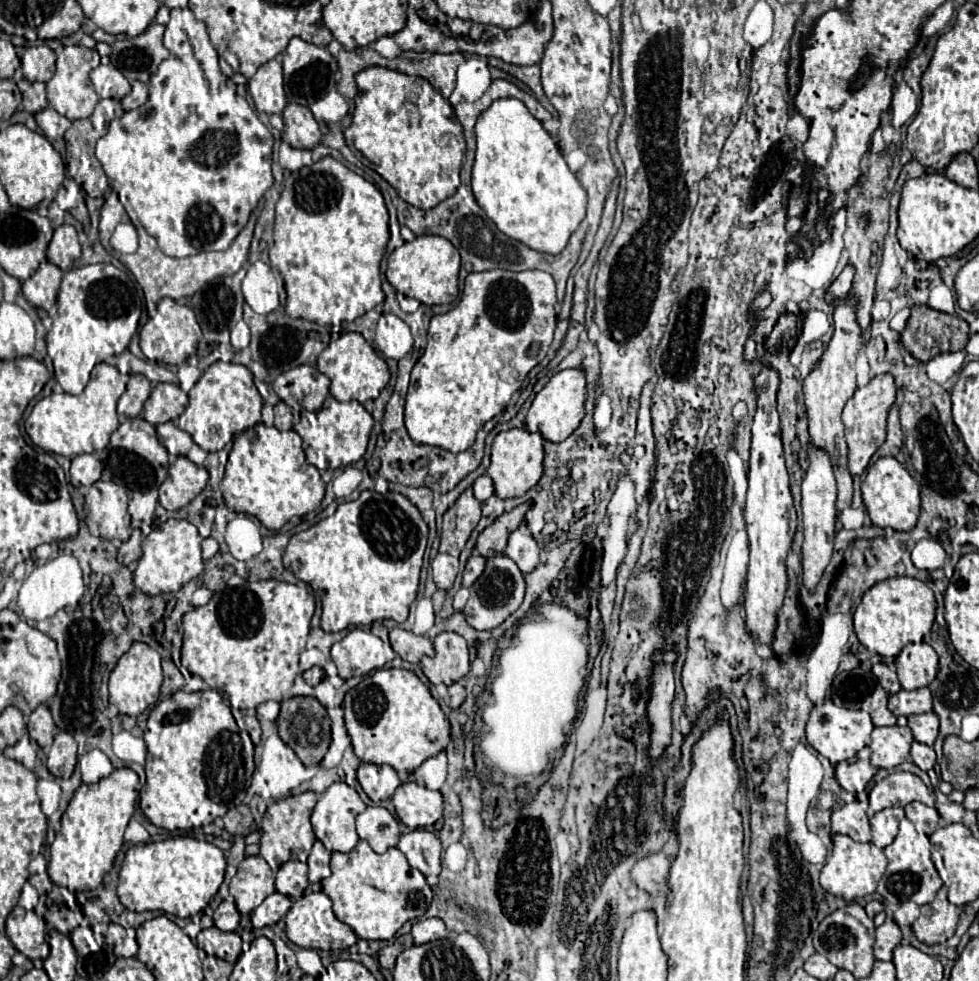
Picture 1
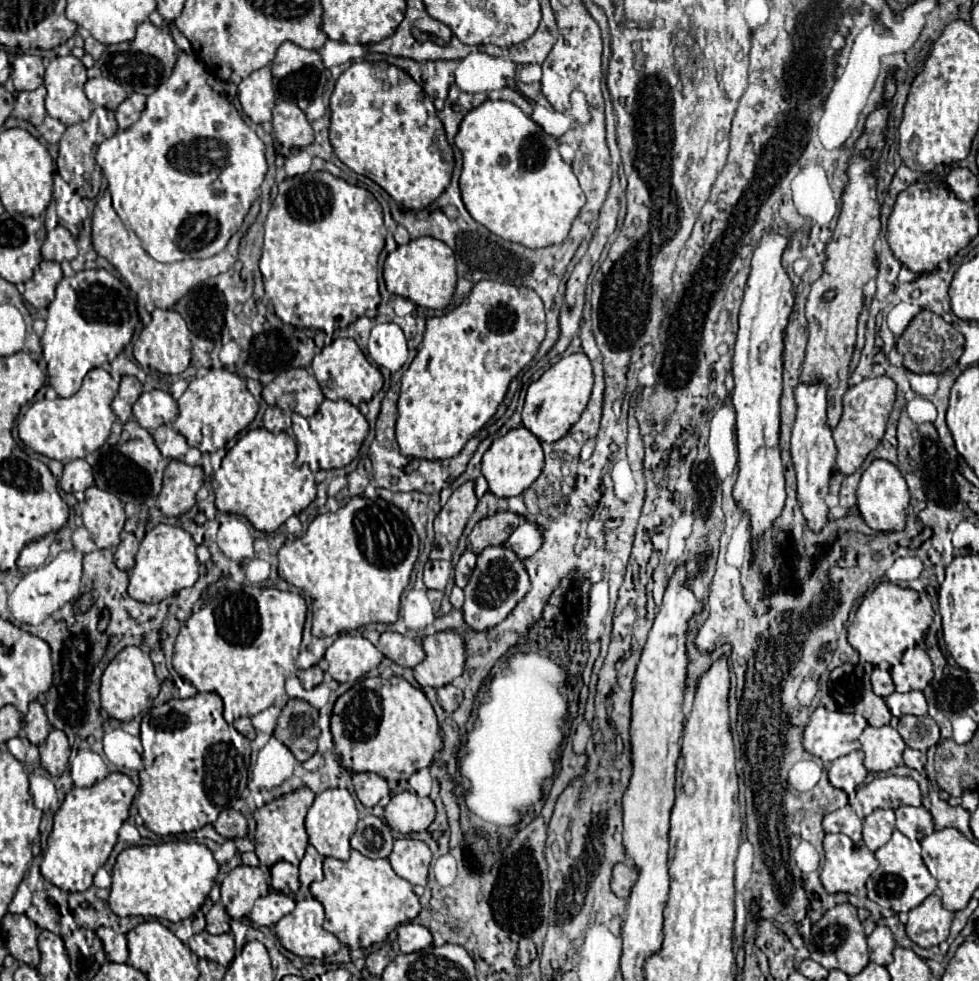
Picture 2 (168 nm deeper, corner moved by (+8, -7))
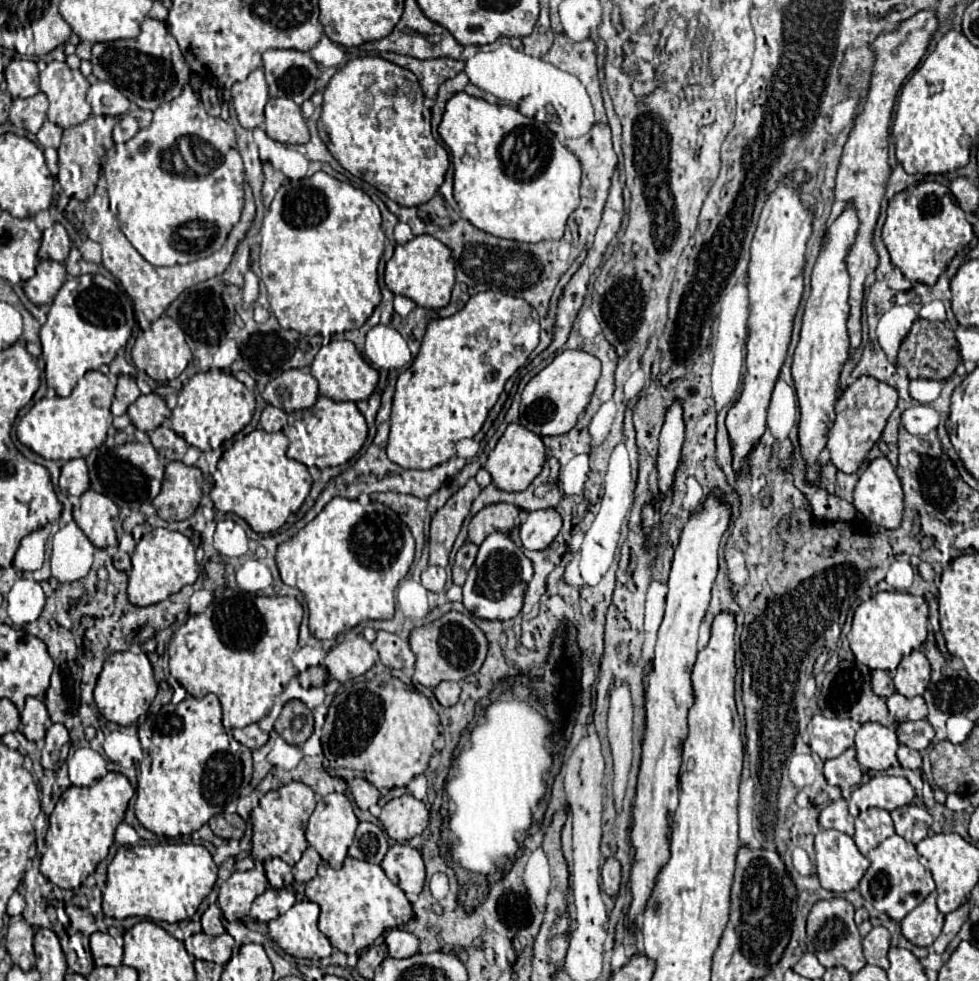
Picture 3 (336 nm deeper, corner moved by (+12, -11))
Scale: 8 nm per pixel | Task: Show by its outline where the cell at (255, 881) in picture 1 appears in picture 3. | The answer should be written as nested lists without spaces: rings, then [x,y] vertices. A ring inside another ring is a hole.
[[[253,868],[247,872],[233,872],[227,882],[219,888],[219,906],[223,916],[233,922],[249,914],[253,900],[269,888],[263,868]]]

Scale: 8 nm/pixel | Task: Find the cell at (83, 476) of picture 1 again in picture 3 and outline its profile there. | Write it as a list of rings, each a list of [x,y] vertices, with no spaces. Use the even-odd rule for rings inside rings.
[[[83,458],[69,460],[61,466],[59,490],[65,496],[81,496],[90,487],[89,471]]]

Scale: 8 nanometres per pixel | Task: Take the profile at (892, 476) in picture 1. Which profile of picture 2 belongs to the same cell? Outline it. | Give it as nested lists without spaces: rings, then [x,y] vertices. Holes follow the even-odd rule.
[[[873,460],[871,466],[863,472],[857,488],[857,508],[865,524],[875,532],[903,530],[907,518],[907,506],[909,506],[909,490],[897,466],[893,466],[887,460]]]

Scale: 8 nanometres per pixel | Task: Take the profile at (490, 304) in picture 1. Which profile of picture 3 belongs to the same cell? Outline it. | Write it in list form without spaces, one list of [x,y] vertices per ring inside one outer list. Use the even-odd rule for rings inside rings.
[[[481,292],[453,316],[431,320],[421,350],[411,364],[409,380],[397,380],[397,390],[391,409],[391,434],[387,456],[391,462],[409,470],[429,470],[457,454],[455,444],[463,438],[473,438],[489,410],[499,400],[505,382],[539,344],[539,316],[523,298],[505,296],[501,292]]]

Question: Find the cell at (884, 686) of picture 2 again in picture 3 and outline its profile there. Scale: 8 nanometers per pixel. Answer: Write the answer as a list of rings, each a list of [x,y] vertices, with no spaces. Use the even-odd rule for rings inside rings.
[[[875,670],[873,672],[873,678],[871,678],[871,684],[873,684],[873,692],[881,698],[889,698],[891,694],[895,694],[895,684],[891,680],[891,676],[883,670]]]

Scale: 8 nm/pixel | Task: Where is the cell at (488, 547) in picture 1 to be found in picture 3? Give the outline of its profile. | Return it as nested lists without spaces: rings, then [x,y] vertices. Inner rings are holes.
[[[491,504],[485,506],[481,512],[477,512],[469,522],[469,540],[473,544],[481,544],[491,532],[511,532],[515,526],[519,526],[519,508],[513,504]]]

